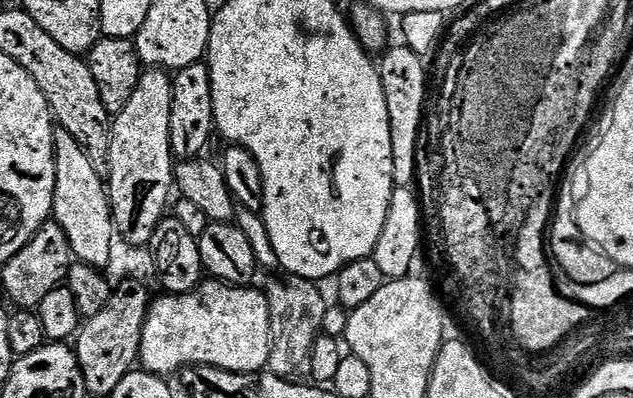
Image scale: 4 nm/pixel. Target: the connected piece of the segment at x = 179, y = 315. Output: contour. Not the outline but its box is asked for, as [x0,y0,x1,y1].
[139,279,271,374]

